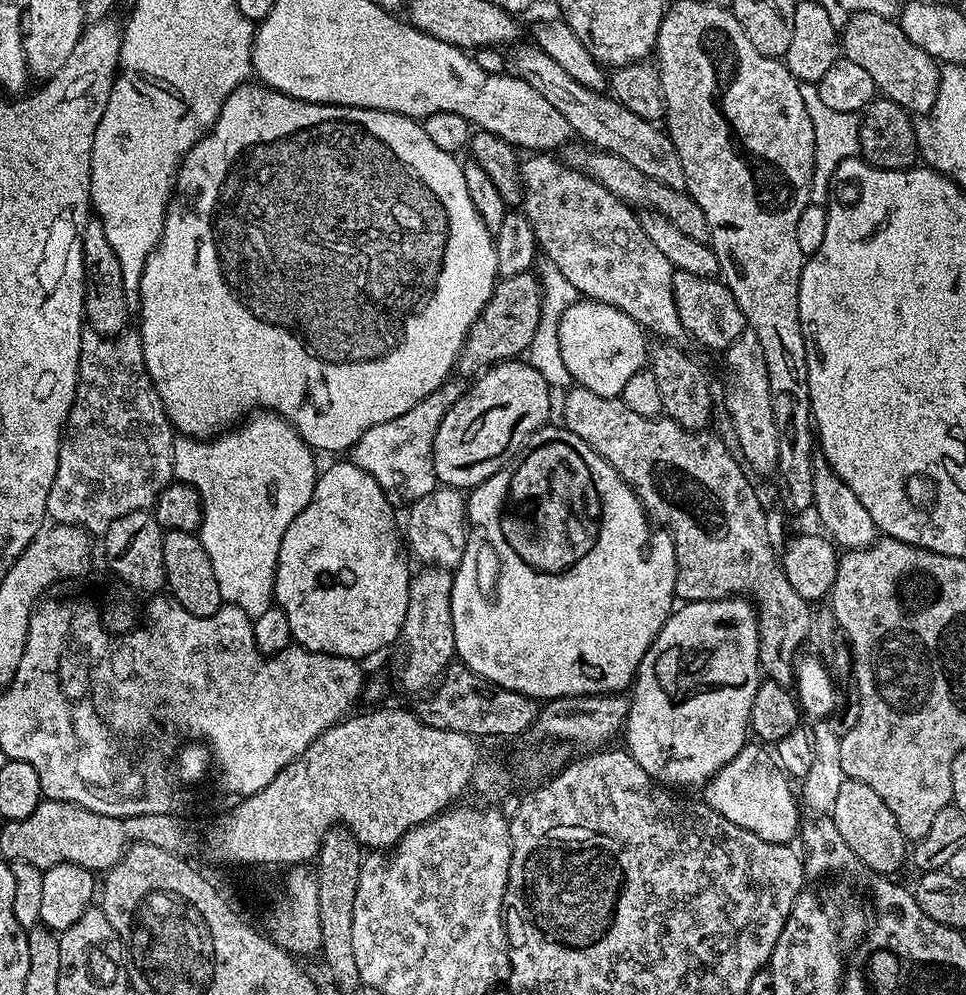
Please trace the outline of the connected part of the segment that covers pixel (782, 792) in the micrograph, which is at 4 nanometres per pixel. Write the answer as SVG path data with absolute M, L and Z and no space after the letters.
M749 742L703 785L702 800L722 814L722 818L734 822L734 826L742 826L742 830L750 830L750 834L758 834L767 844L791 845L802 827L802 808L791 786L775 755L759 743Z

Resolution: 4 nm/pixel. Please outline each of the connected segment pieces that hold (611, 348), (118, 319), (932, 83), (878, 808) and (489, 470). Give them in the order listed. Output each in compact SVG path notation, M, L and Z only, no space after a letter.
M587 298L577 299L566 314L562 314L558 346L562 346L562 362L566 362L566 370L570 370L573 381L603 396L619 397L626 382L650 360L650 340L640 323L614 306Z
M98 218L89 219L82 234L82 250L84 251L84 318L87 327L94 329L99 336L119 336L129 327L128 304L130 297L122 286L122 265L118 263L118 254L114 254L114 246L106 239L106 230Z
M854 12L842 29L842 52L850 62L858 62L874 78L877 93L881 97L902 106L909 114L931 112L938 86L940 68L926 50L918 50L910 38L900 29L895 19L869 12Z
M844 779L838 790L838 798L834 798L831 813L834 826L838 826L838 834L846 841L846 846L854 850L857 861L864 864L872 874L896 874L906 864L906 841L902 830L898 830L898 822L894 822L894 814L886 807L886 802L866 786L866 782Z
M523 359L501 360L480 373L467 385L466 391L446 410L446 418L434 434L434 470L436 479L443 487L457 490L477 488L486 478L498 474L498 470L508 468L520 455L522 449L535 432L549 423L548 411L552 408L553 393L546 378L534 370Z

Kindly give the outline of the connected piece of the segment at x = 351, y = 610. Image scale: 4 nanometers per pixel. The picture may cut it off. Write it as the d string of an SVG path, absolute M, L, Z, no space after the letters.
M332 464L317 475L314 494L306 510L302 510L302 514L286 526L286 534L282 534L276 563L274 600L286 614L292 639L299 647L360 662L363 656L372 656L387 644L395 645L399 641L411 579L404 561L402 532L396 529L396 512L382 486L357 464Z

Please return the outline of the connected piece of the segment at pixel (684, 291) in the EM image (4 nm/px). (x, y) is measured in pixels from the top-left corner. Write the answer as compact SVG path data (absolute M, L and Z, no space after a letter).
M673 271L672 289L685 333L693 336L702 347L727 350L746 331L744 315L742 310L738 310L738 302L734 302L734 294L730 294L728 287L719 279Z

